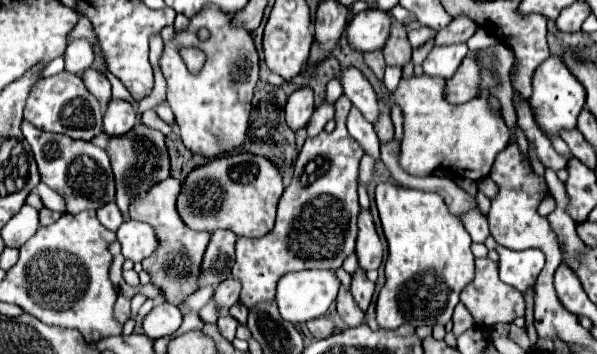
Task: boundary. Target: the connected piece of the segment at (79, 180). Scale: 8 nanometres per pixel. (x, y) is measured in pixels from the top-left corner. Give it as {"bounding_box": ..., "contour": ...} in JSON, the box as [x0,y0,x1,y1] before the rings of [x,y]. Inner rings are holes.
{"bounding_box":[21,122,115,214],"contour":[[[23,122],[21,130],[35,154],[41,182],[45,182],[49,188],[53,188],[63,196],[67,214],[97,210],[107,202],[115,200],[115,180],[113,180],[109,156],[103,148],[87,140],[73,140],[67,134],[43,132],[29,122]]]}

